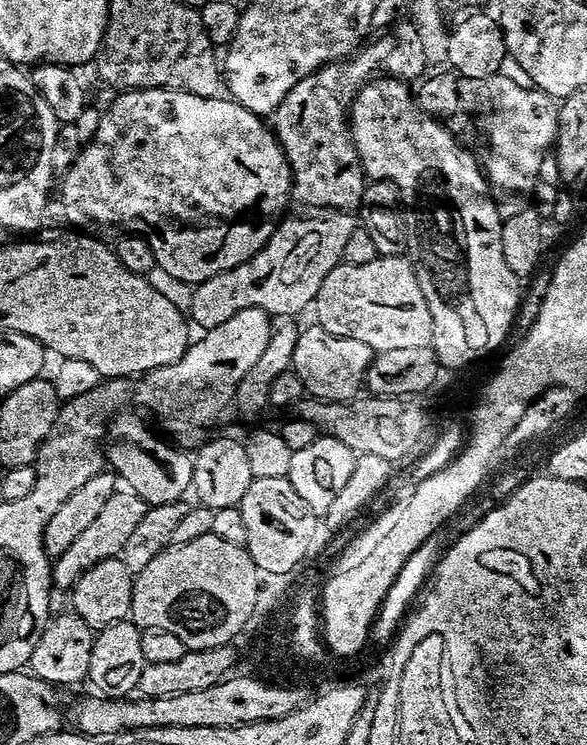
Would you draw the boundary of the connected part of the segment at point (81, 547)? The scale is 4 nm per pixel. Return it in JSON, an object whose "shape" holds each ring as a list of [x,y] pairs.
{"shape":[[[117,490],[109,494],[106,506],[102,506],[102,511],[96,515],[94,522],[90,522],[90,526],[86,526],[86,530],[82,530],[82,534],[78,534],[74,542],[70,542],[70,546],[61,556],[55,557],[52,569],[55,587],[71,589],[86,569],[92,568],[100,560],[119,557],[126,546],[126,538],[130,538],[130,533],[137,528],[138,522],[142,522],[148,507],[149,505],[144,503],[144,499],[137,492]]]}

